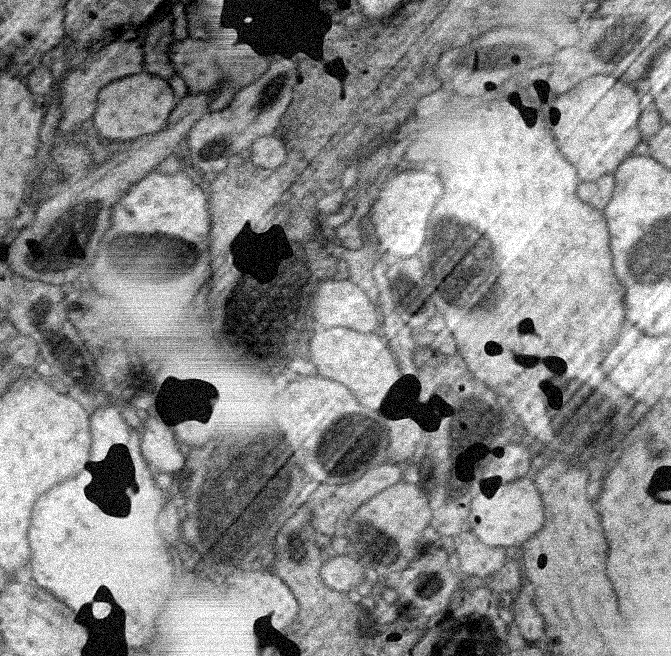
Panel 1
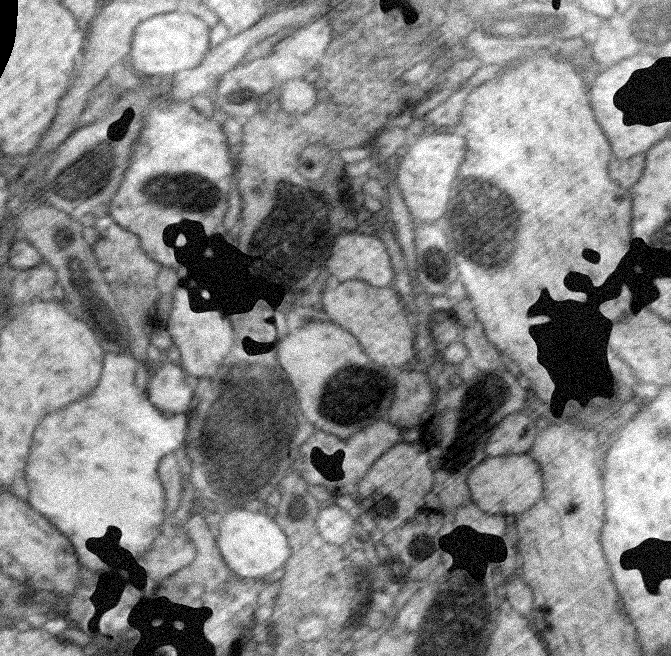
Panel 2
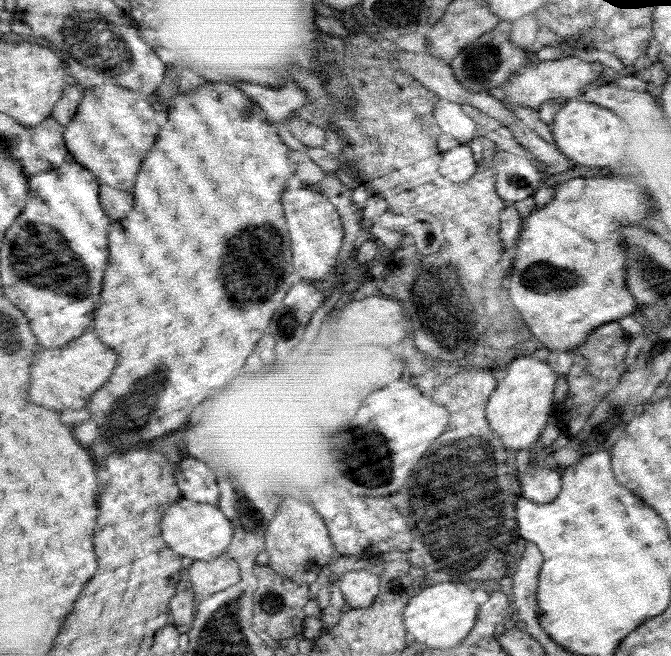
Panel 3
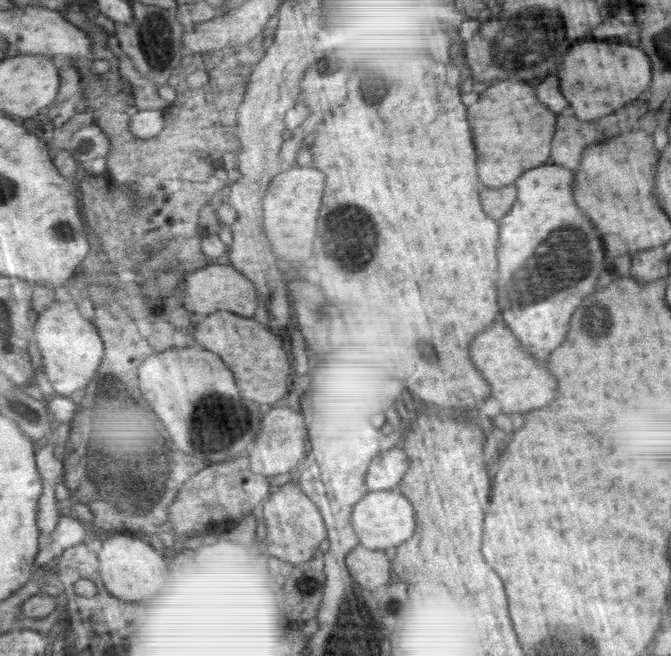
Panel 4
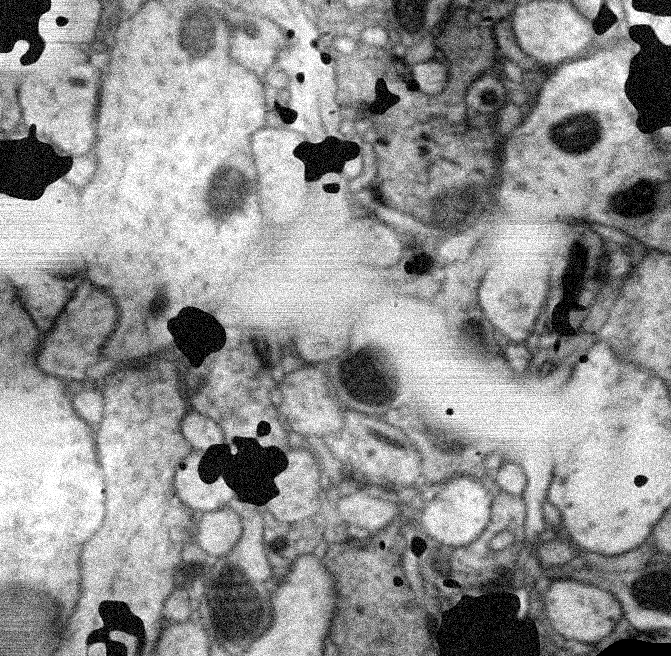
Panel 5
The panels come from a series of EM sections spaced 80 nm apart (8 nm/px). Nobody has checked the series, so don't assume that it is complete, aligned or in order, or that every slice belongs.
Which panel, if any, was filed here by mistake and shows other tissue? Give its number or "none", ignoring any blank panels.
none

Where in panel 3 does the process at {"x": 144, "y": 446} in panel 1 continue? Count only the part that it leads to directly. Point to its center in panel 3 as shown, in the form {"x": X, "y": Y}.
{"x": 542, "y": 484}

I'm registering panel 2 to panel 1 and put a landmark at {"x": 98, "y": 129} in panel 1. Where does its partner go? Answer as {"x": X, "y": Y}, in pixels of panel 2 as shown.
{"x": 137, "y": 62}

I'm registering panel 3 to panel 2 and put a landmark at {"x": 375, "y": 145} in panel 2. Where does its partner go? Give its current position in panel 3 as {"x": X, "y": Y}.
{"x": 367, "y": 208}

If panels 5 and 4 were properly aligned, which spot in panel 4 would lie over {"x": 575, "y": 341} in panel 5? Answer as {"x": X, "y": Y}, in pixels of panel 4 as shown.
{"x": 4, "y": 394}

